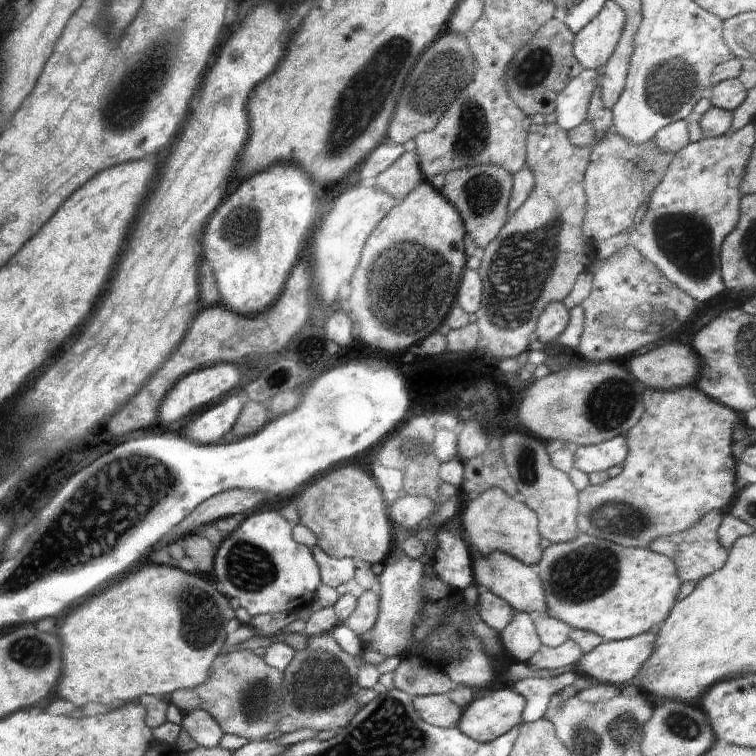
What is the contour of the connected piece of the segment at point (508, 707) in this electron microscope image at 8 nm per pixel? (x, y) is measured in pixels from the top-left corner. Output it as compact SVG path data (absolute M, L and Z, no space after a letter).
M509 688L494 690L490 696L478 696L465 707L457 727L476 742L490 742L508 733L514 726L519 726L523 722L524 708L526 708L526 698L522 694Z

